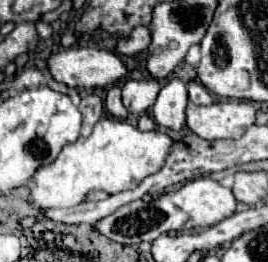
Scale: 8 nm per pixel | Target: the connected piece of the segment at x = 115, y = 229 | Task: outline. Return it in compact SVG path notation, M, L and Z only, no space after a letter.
M194 178L186 182L180 190L168 192L152 202L134 200L122 208L118 208L114 214L106 216L96 224L96 230L108 236L114 242L120 244L140 244L144 240L152 242L160 234L166 234L168 230L188 230L196 226L214 226L220 220L232 216L236 212L236 198L232 196L232 188L222 186L214 178Z

